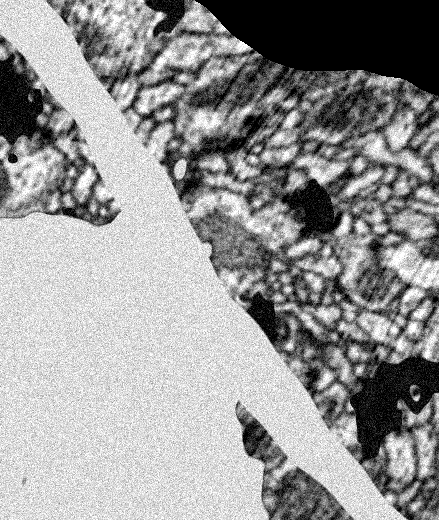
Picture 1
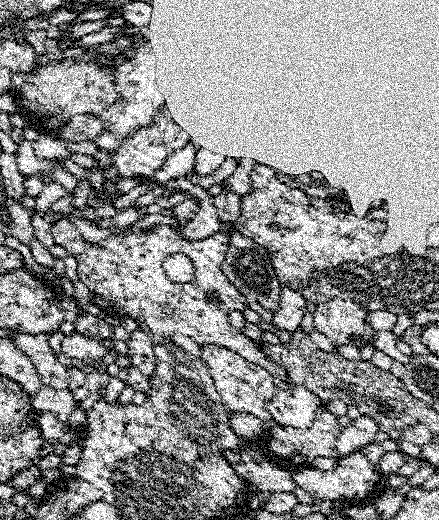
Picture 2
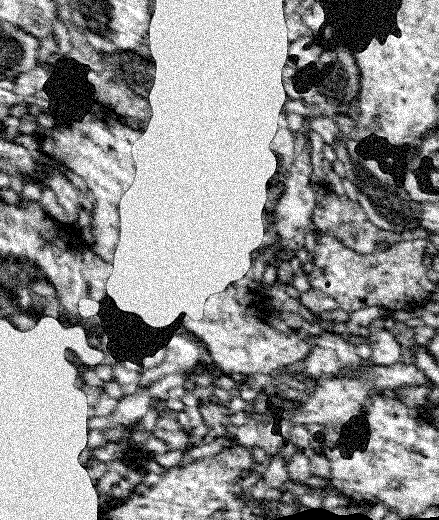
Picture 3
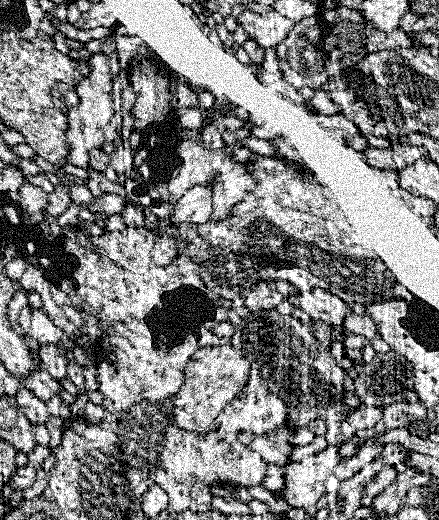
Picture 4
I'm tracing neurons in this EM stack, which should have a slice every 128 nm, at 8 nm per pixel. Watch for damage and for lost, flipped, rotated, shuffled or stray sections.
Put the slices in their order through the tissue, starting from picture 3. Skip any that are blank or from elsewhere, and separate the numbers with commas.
3, 1, 2, 4

